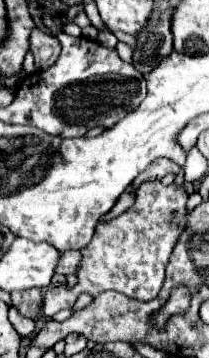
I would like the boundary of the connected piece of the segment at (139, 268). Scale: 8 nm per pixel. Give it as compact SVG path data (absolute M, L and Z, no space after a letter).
M145 182L143 186L139 186L135 204L125 214L117 216L111 222L97 224L93 240L81 250L83 258L81 258L79 270L77 270L77 276L79 276L77 284L73 288L68 288L66 285L47 288L47 292L43 296L45 316L51 318L55 312L59 312L63 308L71 308L75 304L75 300L79 298L79 294L83 294L83 292L87 292L95 298L105 290L115 290L115 292L123 292L135 300L153 300L163 286L165 266L173 252L175 240L179 238L179 232L183 232L185 222L187 222L185 202L187 202L187 192L183 190L183 186L175 186L175 184L163 186L161 182Z

